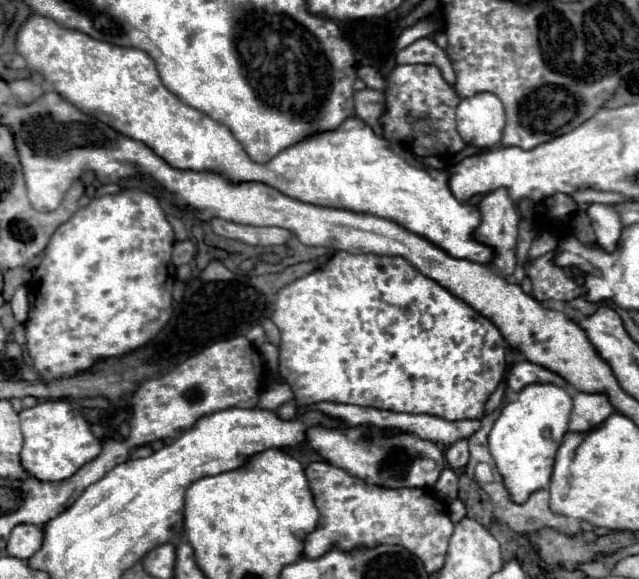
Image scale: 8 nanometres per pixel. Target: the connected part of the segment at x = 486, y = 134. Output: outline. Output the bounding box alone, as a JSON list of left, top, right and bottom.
[456,93,506,149]

